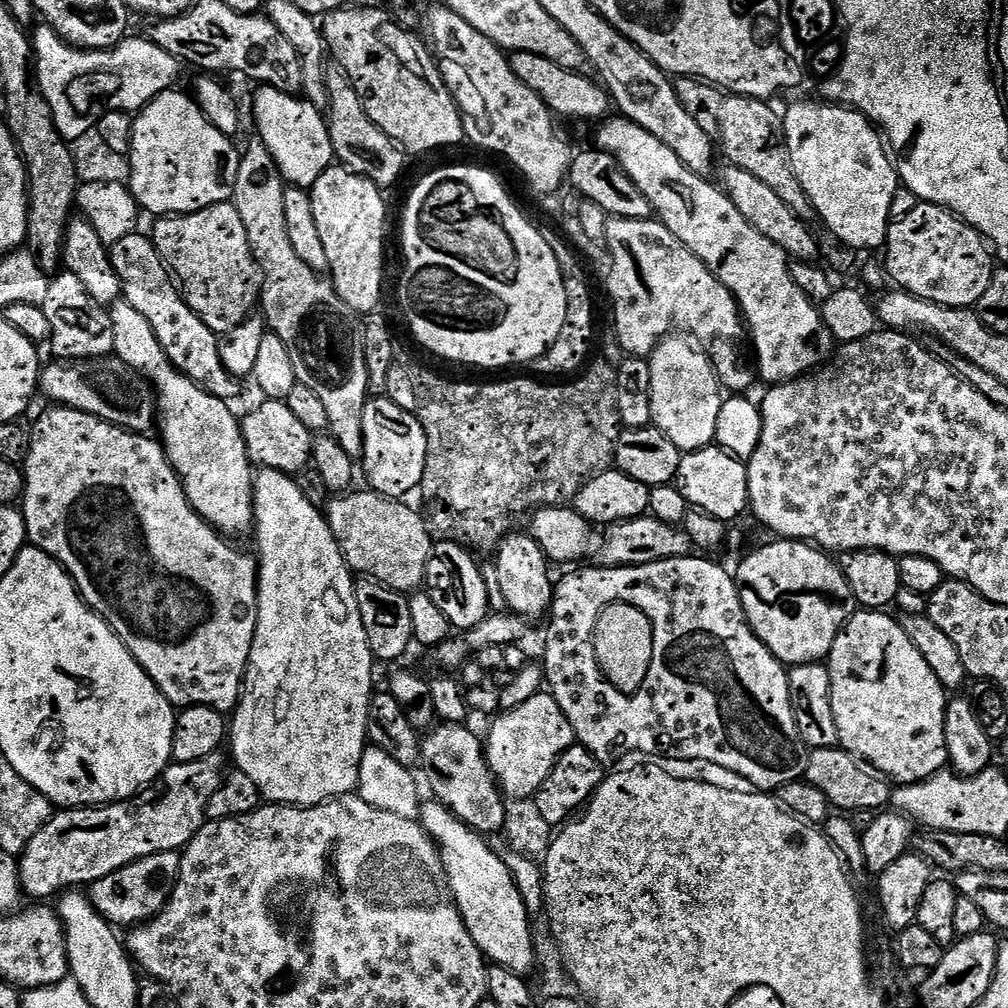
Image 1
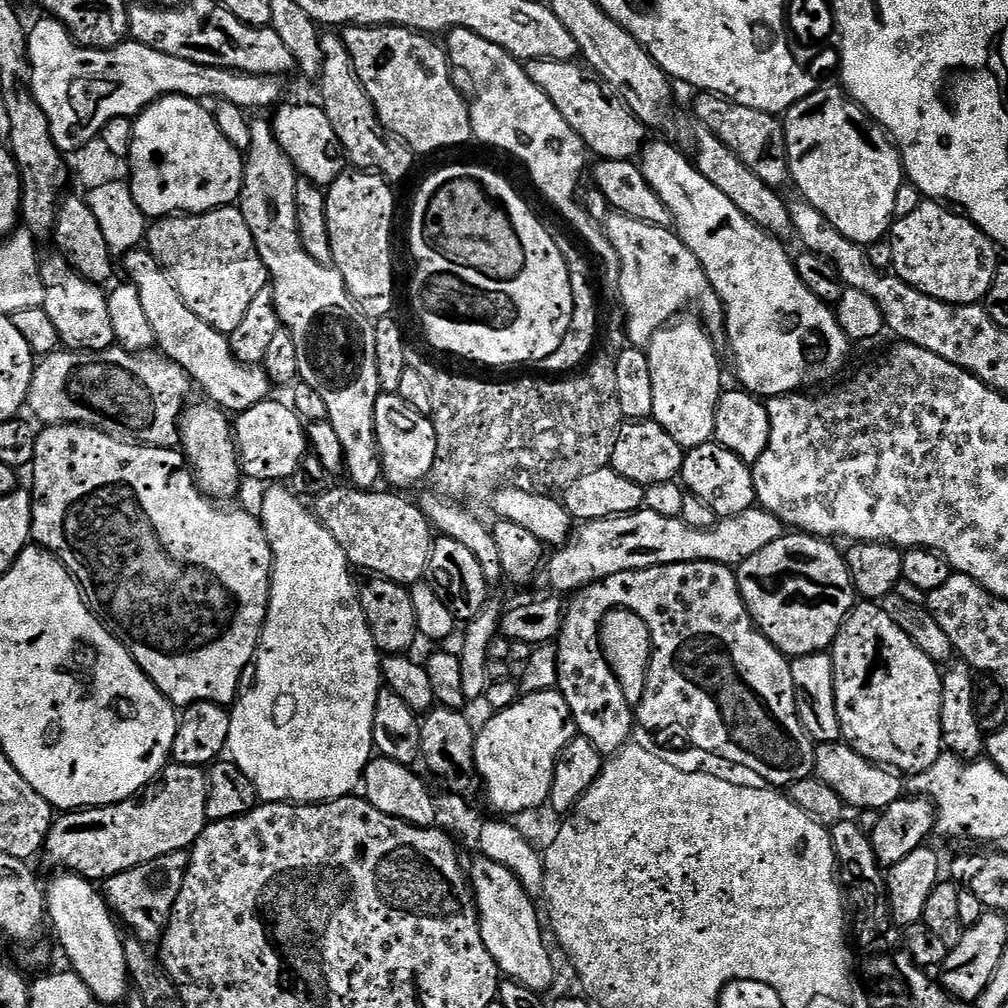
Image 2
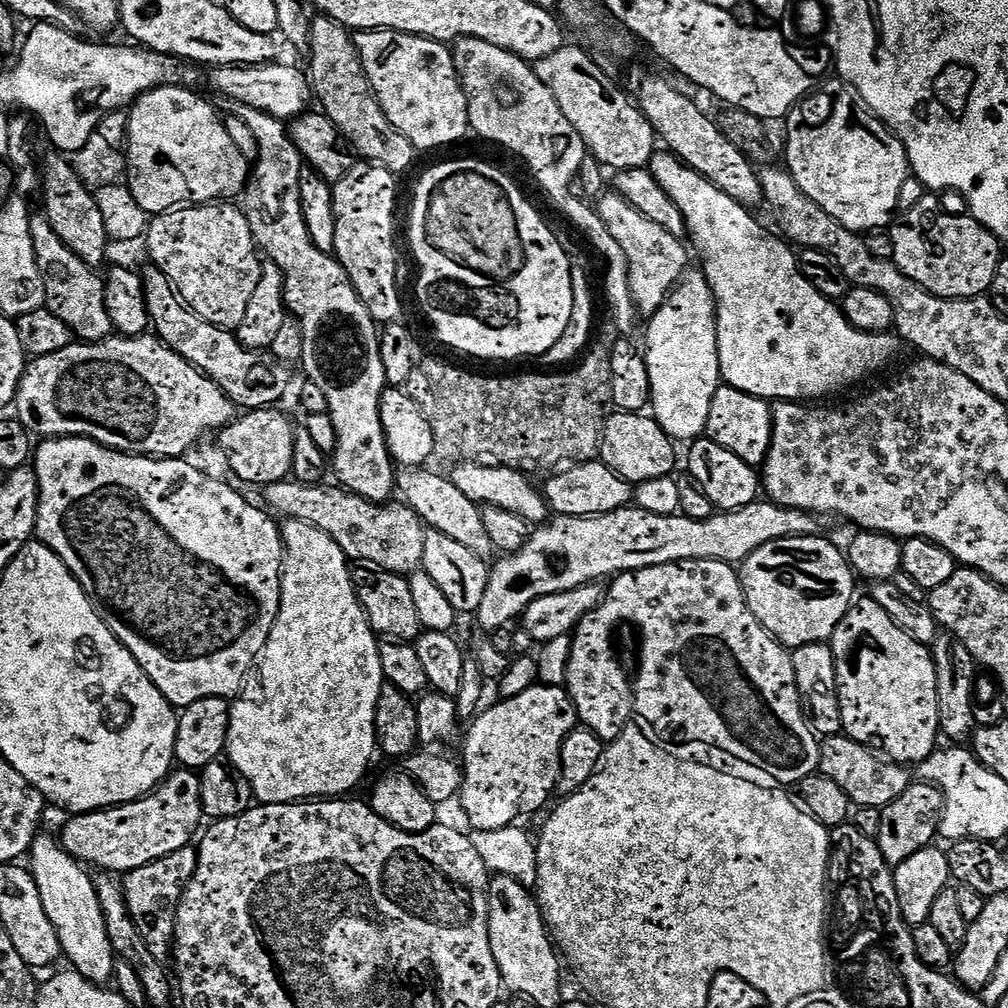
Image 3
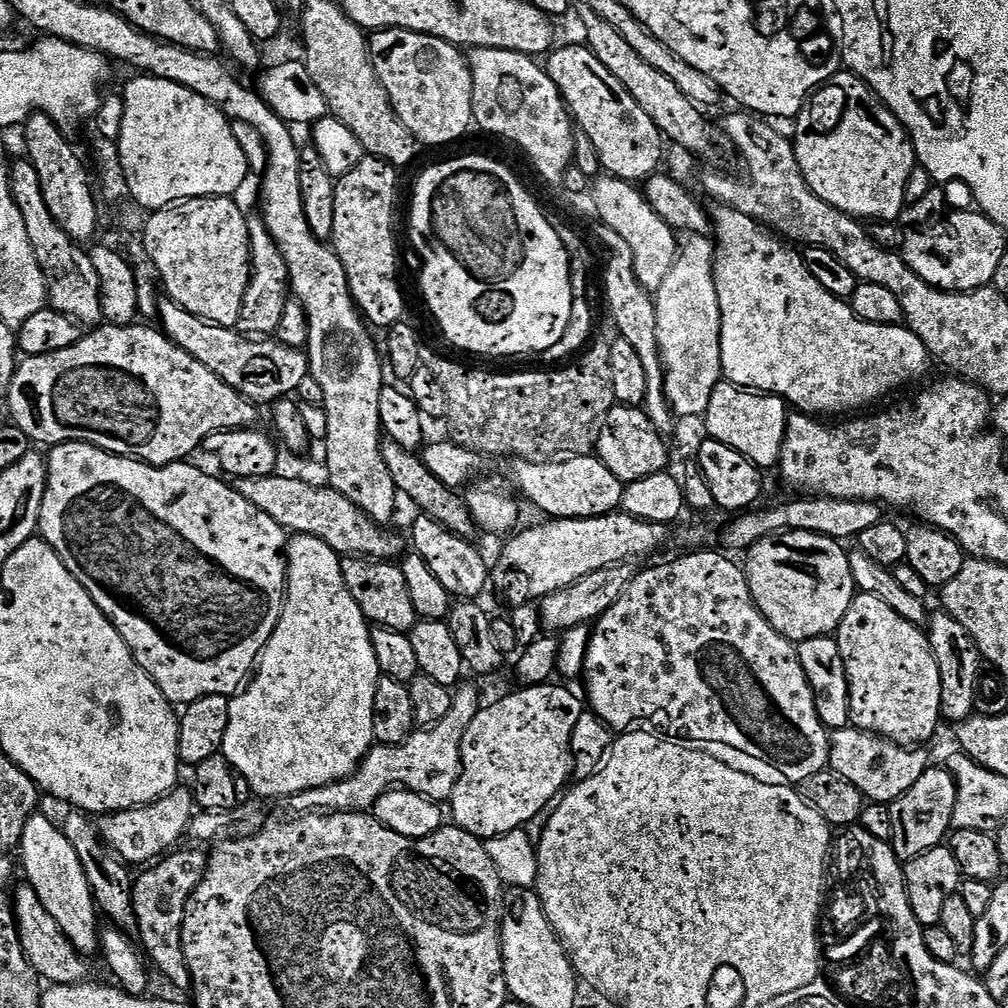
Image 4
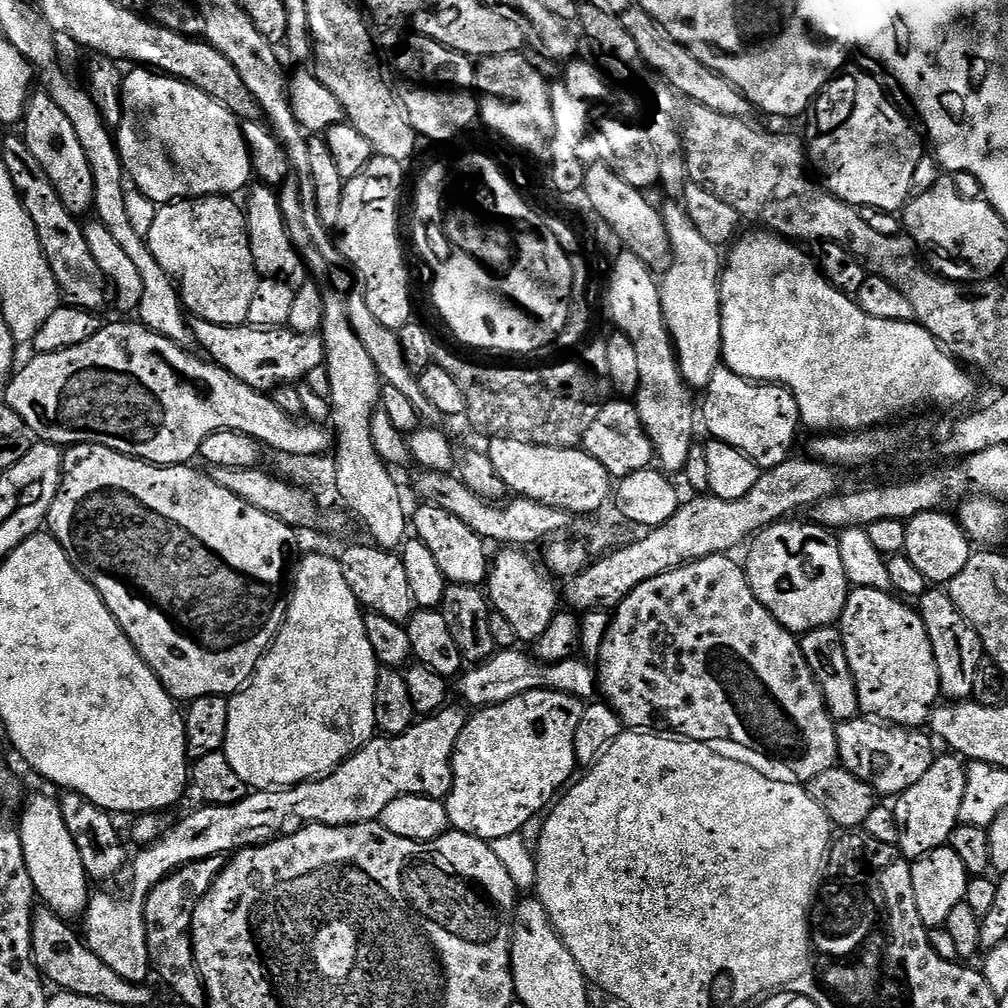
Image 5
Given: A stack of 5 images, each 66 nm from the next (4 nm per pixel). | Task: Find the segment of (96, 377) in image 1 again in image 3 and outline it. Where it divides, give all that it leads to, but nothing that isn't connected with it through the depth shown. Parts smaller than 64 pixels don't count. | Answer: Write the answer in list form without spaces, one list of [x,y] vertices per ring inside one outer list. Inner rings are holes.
[[[113,334],[105,338],[102,342],[74,342],[66,346],[66,350],[58,350],[58,354],[46,354],[35,357],[25,367],[20,385],[16,391],[14,401],[14,416],[19,420],[26,430],[31,432],[36,438],[51,438],[53,436],[86,436],[89,440],[98,442],[107,448],[115,448],[118,452],[130,452],[133,456],[154,456],[157,458],[180,458],[188,452],[200,440],[203,432],[219,430],[231,424],[237,415],[238,409],[233,404],[231,398],[220,389],[219,384],[203,372],[199,372],[195,366],[186,358],[182,358],[172,348],[164,345],[164,341],[155,334],[145,334],[143,336],[121,336]]]

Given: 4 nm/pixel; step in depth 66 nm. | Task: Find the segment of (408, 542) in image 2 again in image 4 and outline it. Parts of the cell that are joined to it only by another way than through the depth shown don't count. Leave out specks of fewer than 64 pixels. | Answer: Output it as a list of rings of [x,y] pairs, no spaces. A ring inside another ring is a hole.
[[[280,475],[236,480],[234,487],[238,494],[242,494],[242,498],[246,498],[246,502],[258,506],[262,514],[270,514],[270,518],[274,518],[274,522],[278,522],[285,532],[322,538],[322,542],[339,552],[341,557],[362,556],[395,561],[405,551],[405,537],[403,540],[398,533],[391,532],[391,527],[373,522],[362,509],[354,506],[354,502],[350,502],[350,498],[338,494],[331,486],[319,488],[316,484]]]

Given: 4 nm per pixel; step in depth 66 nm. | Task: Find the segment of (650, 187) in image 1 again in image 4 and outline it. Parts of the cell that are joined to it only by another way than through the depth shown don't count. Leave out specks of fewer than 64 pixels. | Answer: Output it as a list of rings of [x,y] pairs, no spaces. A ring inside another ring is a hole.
[[[720,206],[717,209],[717,212],[713,211],[711,213],[715,240],[712,273],[714,274],[714,286],[718,290],[718,306],[720,307],[722,376],[727,383],[737,384],[739,388],[781,396],[793,409],[805,414],[811,414],[817,418],[844,418],[849,414],[856,414],[861,410],[867,409],[864,408],[867,404],[872,404],[875,400],[880,400],[883,396],[888,396],[891,392],[898,391],[903,384],[908,384],[911,380],[918,379],[927,370],[930,353],[922,342],[922,338],[918,338],[918,334],[911,332],[907,326],[899,324],[878,326],[874,322],[866,322],[862,318],[858,318],[854,314],[851,303],[847,299],[830,294],[826,290],[826,286],[822,286],[822,282],[818,282],[818,278],[814,278],[814,274],[810,274],[803,255],[795,247],[785,243],[771,228],[733,208]]]

